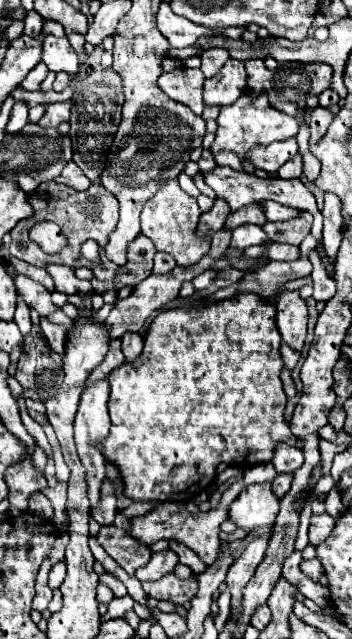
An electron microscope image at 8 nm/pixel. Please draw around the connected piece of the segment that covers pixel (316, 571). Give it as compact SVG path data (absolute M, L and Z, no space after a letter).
M317 557L312 560L303 560L300 564L300 569L305 573L305 575L313 579L315 582L319 582L319 577L323 574L321 562Z

